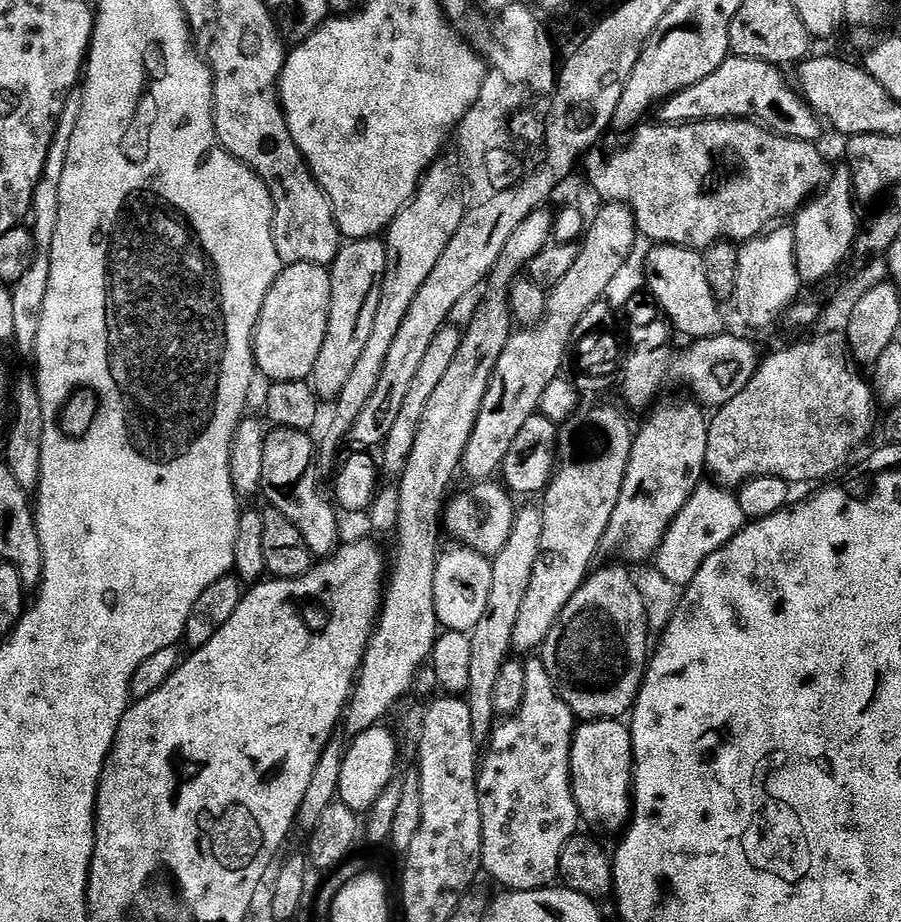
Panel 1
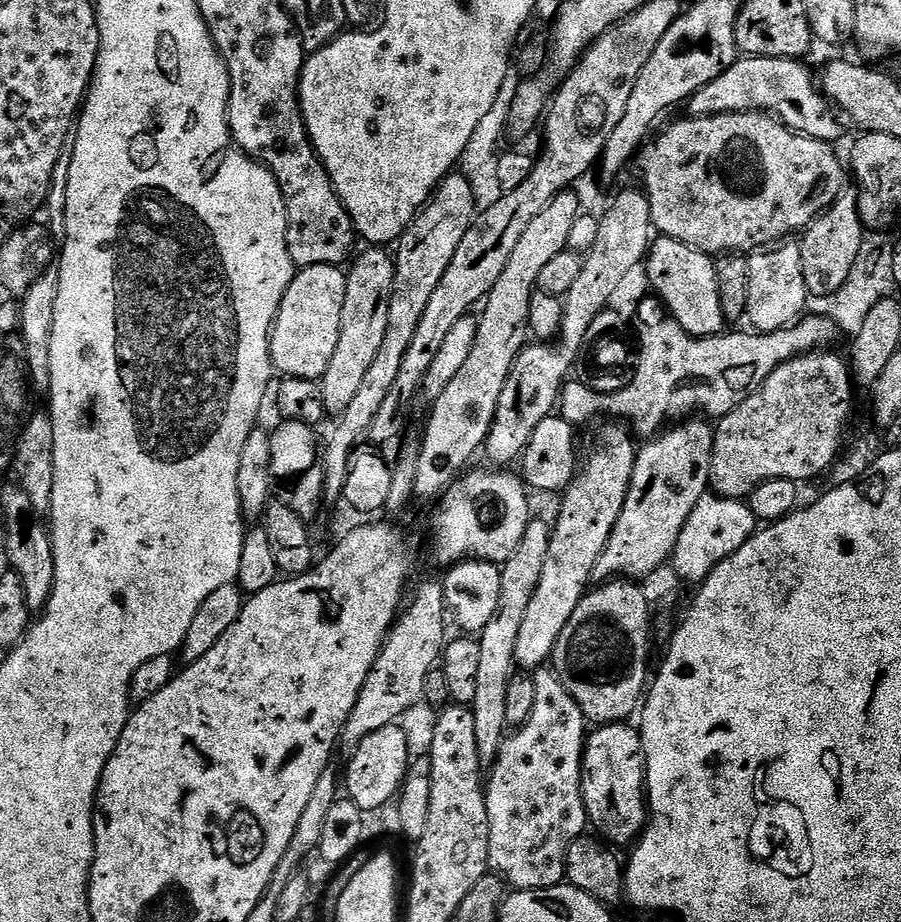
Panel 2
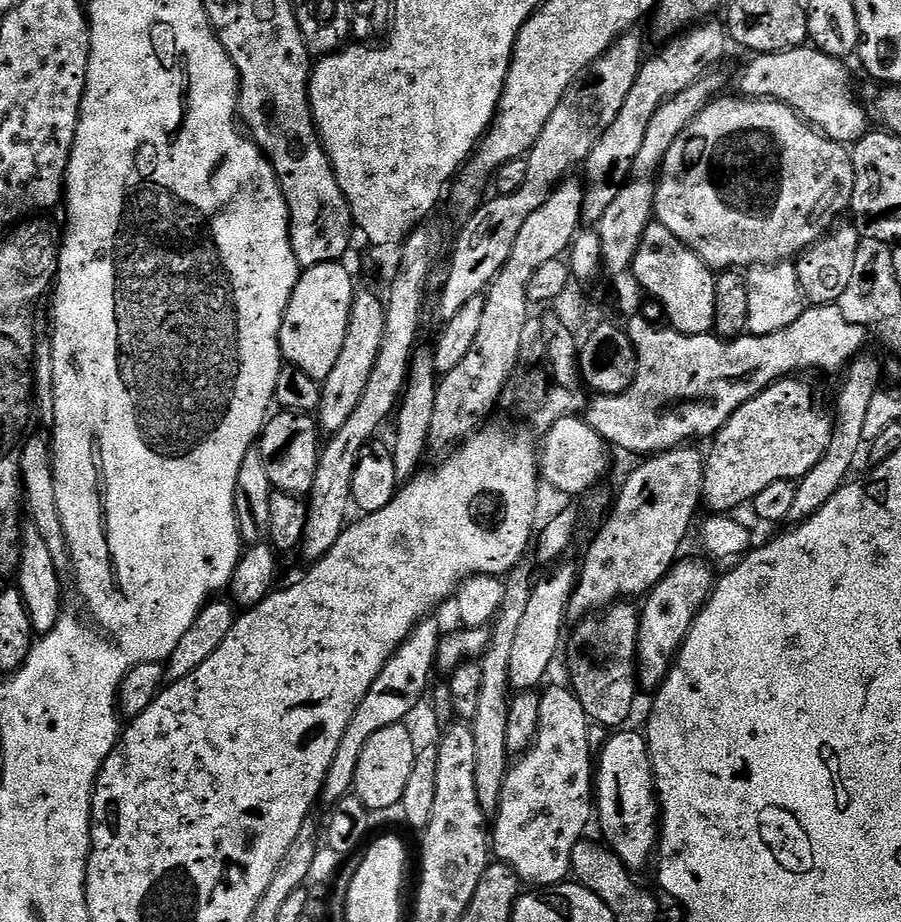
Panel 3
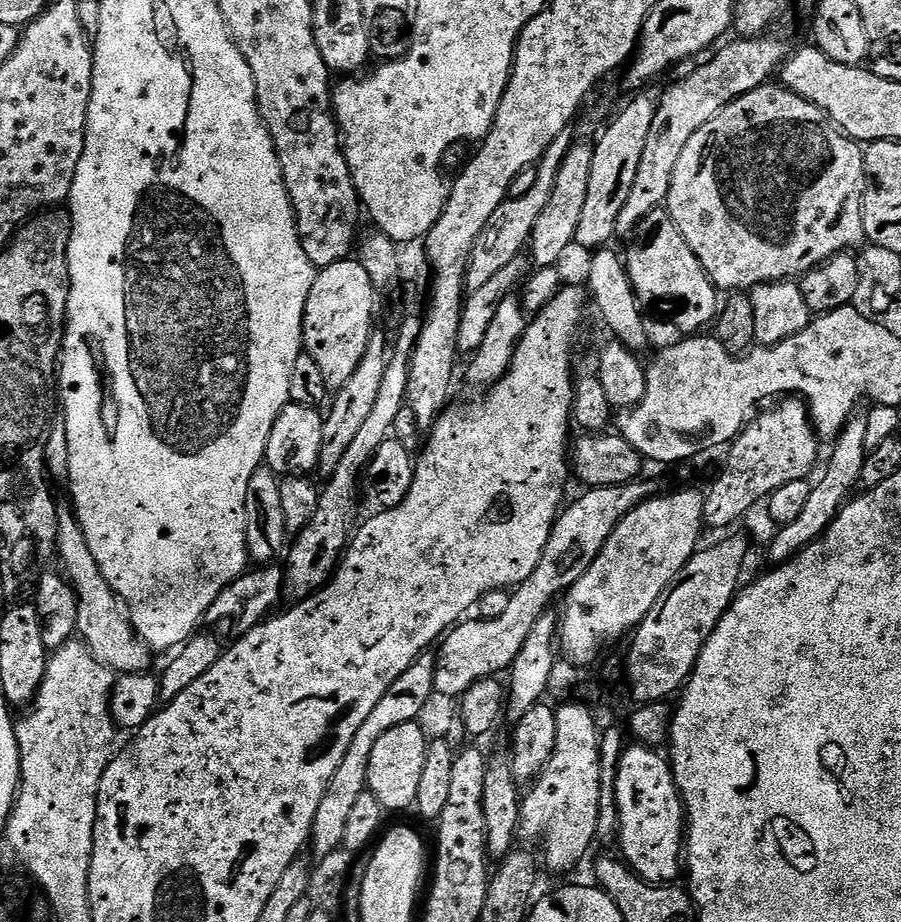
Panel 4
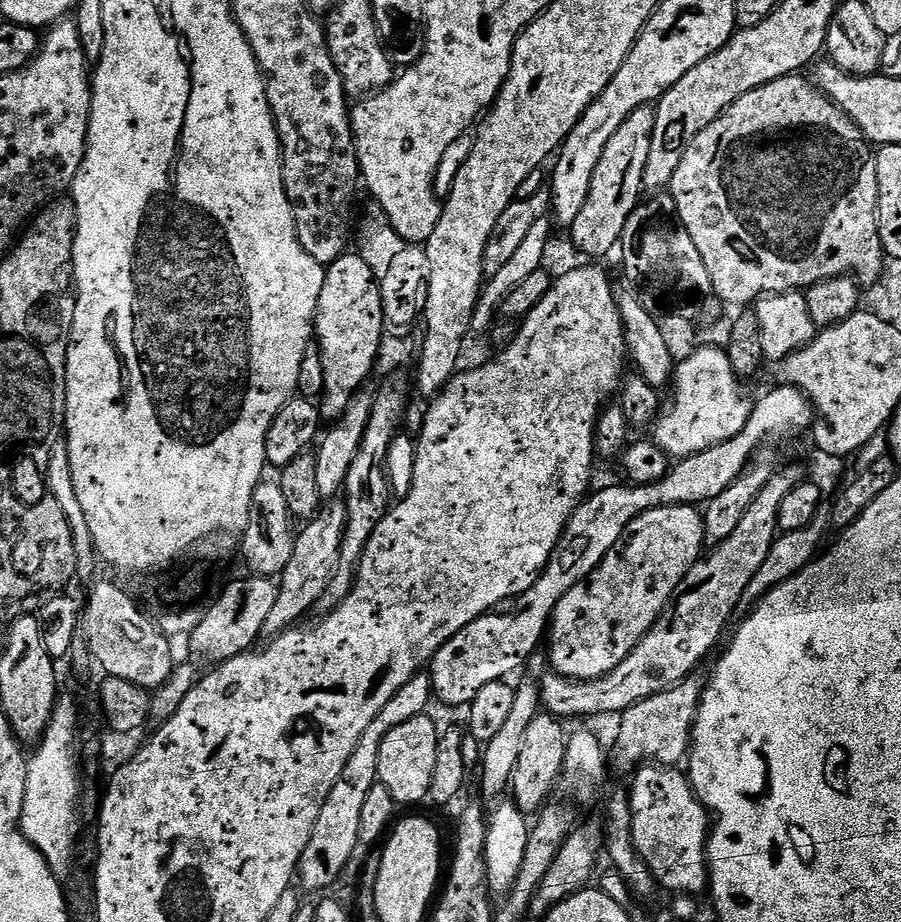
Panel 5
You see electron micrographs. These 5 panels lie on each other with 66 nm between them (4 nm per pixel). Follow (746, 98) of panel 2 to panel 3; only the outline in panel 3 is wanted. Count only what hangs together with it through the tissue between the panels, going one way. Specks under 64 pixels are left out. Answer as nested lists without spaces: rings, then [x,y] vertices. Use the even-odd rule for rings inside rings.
[[[803,46],[768,55],[760,54],[752,60],[740,80],[740,88],[744,91],[741,93],[745,97],[782,102],[796,109],[813,128],[845,146],[851,146],[868,135],[868,116],[856,101],[856,92],[844,69],[843,59],[828,56],[815,46]]]

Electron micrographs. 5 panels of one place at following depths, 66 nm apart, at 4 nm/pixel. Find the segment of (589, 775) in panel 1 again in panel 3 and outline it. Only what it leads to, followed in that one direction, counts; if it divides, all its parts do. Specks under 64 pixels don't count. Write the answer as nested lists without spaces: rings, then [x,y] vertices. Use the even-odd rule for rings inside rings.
[[[620,730],[615,734],[612,734],[604,747],[601,747],[598,752],[598,763],[594,768],[594,812],[598,817],[598,824],[600,820],[600,832],[604,836],[608,836],[606,844],[608,848],[625,864],[629,871],[633,874],[640,874],[640,871],[649,864],[653,859],[654,853],[658,848],[658,833],[662,828],[662,811],[660,808],[660,802],[656,794],[656,775],[652,773],[652,757],[648,754],[648,741],[643,735],[640,736],[636,732],[628,732],[629,730]]]

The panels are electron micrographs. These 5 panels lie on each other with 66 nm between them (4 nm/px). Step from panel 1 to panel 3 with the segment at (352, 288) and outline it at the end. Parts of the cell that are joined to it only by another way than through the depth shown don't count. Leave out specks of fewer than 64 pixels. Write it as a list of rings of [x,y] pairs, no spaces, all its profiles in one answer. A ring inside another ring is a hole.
[[[364,291],[357,295],[356,302],[352,305],[352,326],[348,330],[348,341],[344,346],[344,352],[340,355],[335,368],[327,373],[328,381],[324,380],[322,384],[318,424],[325,433],[335,434],[342,431],[362,402],[383,344],[385,311],[382,300],[380,302],[378,297]]]

